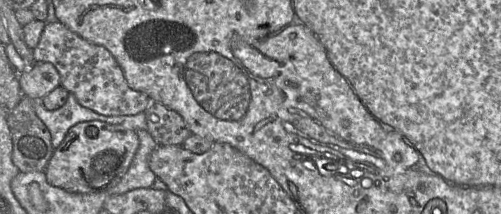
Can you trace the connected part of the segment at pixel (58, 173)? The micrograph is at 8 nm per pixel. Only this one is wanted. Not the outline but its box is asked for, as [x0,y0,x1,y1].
[44,120,139,194]

